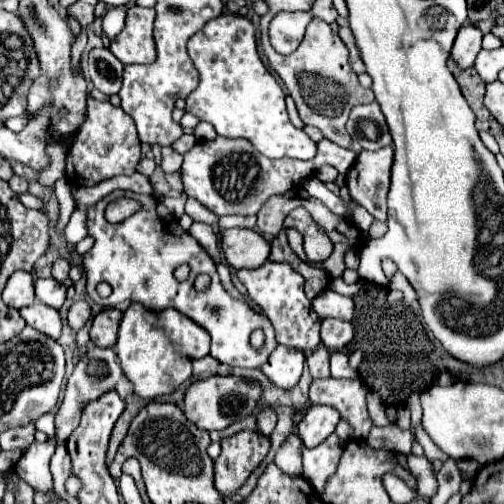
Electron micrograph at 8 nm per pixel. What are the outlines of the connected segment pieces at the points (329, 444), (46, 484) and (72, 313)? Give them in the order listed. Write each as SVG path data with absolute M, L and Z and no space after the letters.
M336 434L328 436L322 444L316 448L302 448L302 462L304 462L304 478L310 482L310 486L322 496L328 478L336 472L340 454L342 454L342 442Z
M36 442L16 464L16 474L26 480L34 490L52 488L52 476L48 470L48 462L56 450L54 442Z
M84 300L74 302L74 304L70 306L70 310L68 310L68 322L70 322L70 326L72 326L76 332L78 332L90 318L92 318L92 308L90 308L90 304L84 302Z

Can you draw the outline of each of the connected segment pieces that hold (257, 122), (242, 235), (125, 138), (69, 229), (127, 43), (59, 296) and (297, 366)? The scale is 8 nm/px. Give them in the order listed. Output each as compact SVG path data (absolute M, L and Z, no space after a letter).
M224 12L218 18L206 22L204 28L198 30L188 40L188 56L192 58L198 74L200 74L200 84L186 98L186 112L196 114L204 122L210 122L220 136L250 140L254 144L254 148L268 158L288 156L288 158L298 158L298 160L310 160L316 154L316 144L302 130L292 126L292 122L288 120L286 104L284 104L284 90L280 88L280 84L274 80L274 76L262 64L258 50L256 50L254 34L256 34L256 30L248 18L244 18L240 14Z
M246 228L224 230L220 248L224 252L226 262L234 270L260 268L270 254L270 244L266 242L266 238L260 232Z
M88 98L88 118L80 126L66 158L66 178L72 186L96 186L104 178L116 174L132 176L140 162L140 140L130 114L110 102Z
M76 209L72 213L64 229L65 238L69 244L76 245L88 235L86 219L87 214L84 210Z
M132 6L126 12L124 30L110 42L110 50L122 64L152 64L156 58L156 46L152 36L154 8Z
M48 278L48 280L36 280L34 282L34 288L36 288L36 298L42 300L44 304L52 306L52 308L60 308L66 300L66 286L60 284L58 280L54 278Z
M278 346L270 358L268 364L262 366L260 370L280 388L292 388L298 384L300 376L302 376L302 368L304 368L306 356L302 350L294 350L294 348L286 348L286 346Z

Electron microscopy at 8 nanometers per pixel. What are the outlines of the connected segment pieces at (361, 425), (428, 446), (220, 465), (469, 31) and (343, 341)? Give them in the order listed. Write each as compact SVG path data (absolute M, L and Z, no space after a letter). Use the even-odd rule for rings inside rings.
M318 378L310 386L312 404L328 404L354 428L354 438L366 438L372 422L366 410L366 388L360 380Z
M421 424L416 430L416 438L424 449L424 455L429 460L440 460L445 462L448 459L448 456L441 452L441 450L432 442L425 430L422 428Z
M238 432L236 436L224 438L222 452L214 460L216 488L224 496L230 496L262 462L268 448L270 448L268 438L254 432Z
M462 26L452 46L452 58L460 68L470 68L482 48L482 32L476 26Z
M322 320L322 344L330 350L338 350L346 346L354 336L354 328L346 320Z

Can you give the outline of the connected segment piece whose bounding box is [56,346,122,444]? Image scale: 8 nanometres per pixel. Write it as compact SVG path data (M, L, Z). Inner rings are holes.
M92 346L90 348L90 354L86 354L86 358L80 358L72 376L68 378L68 384L66 384L66 390L64 390L64 402L60 404L60 410L56 412L56 430L58 430L58 436L56 436L56 444L64 444L66 438L76 430L78 426L78 418L80 418L80 412L82 412L82 406L90 400L96 400L102 396L102 392L110 392L114 390L116 382L122 378L122 368L120 368L120 362L118 362L118 356L112 348L98 348L98 346Z

